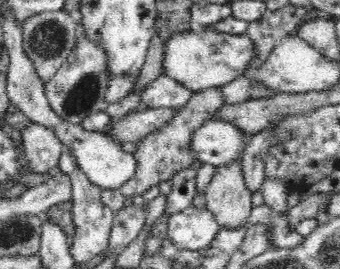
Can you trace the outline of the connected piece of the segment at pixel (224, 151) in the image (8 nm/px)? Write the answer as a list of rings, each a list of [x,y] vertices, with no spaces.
[[[209,119],[191,136],[191,152],[202,164],[222,167],[237,159],[242,160],[242,152],[250,135],[244,134],[234,124],[226,120]]]

